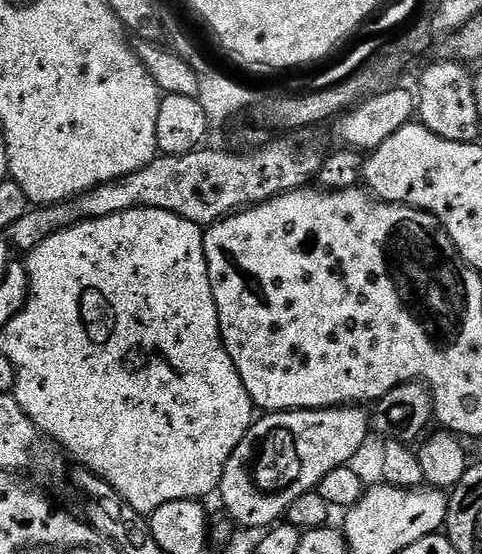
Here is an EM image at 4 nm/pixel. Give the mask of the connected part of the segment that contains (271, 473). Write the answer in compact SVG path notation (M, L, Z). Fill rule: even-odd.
M360 404L327 406L324 410L278 410L260 417L253 421L242 444L234 448L234 456L230 456L226 464L218 491L218 498L224 501L228 509L228 518L240 528L277 525L287 515L290 504L298 500L298 496L313 493L328 473L349 465L353 461L351 458L367 444L370 435L370 414Z

